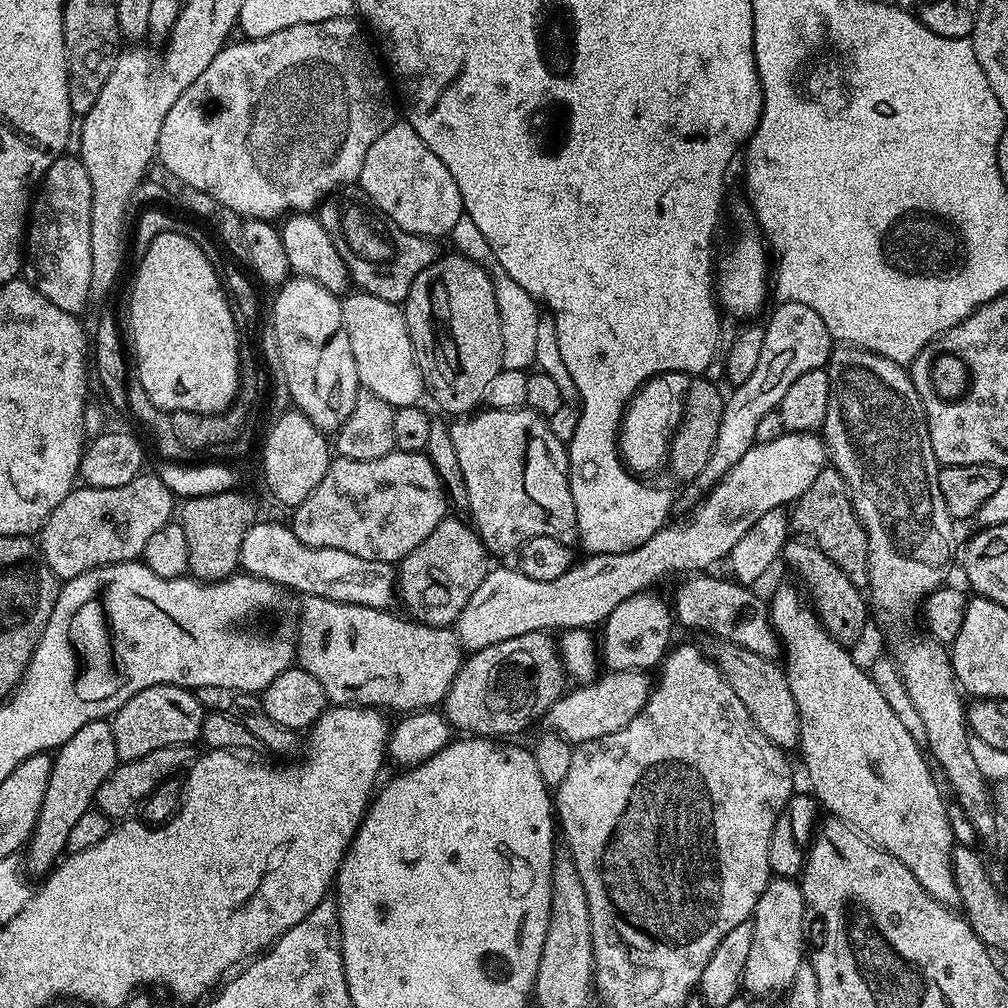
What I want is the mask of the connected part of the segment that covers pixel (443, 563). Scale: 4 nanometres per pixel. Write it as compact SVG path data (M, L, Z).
M445 518L441 524L434 526L430 538L414 546L414 550L410 550L410 554L406 554L406 558L398 564L398 592L404 595L404 604L413 616L411 619L417 625L427 626L432 630L441 630L447 624L455 625L466 602L474 598L474 590L482 586L486 571L484 556L486 557L486 549L471 527L466 528L460 521L452 518Z

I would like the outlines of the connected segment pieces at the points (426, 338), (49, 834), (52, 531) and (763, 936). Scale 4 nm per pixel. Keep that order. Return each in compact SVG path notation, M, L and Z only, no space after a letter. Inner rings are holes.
M449 250L450 252L437 255L430 266L426 266L426 270L422 270L422 274L418 274L418 278L414 278L414 282L410 286L408 296L402 302L404 309L404 317L406 318L406 326L410 334L410 342L412 349L416 355L416 364L420 368L420 373L424 379L427 391L432 392L432 396L436 399L436 404L441 408L441 413L460 412L456 414L468 414L477 407L475 406L479 400L483 401L488 395L488 387L490 382L494 382L494 378L502 368L502 326L498 318L498 302L494 298L494 286L492 285L492 277L488 271L477 260L472 260L469 256L464 256L463 253L457 250Z
M107 719L86 722L74 738L70 738L55 753L50 782L46 788L46 798L42 798L36 828L32 832L30 849L32 856L42 863L51 865L61 859L66 849L66 838L74 822L82 818L93 807L98 786L106 782L118 763L114 730Z
M141 474L136 476L130 482L126 482L126 486L114 486L113 488L80 486L70 493L69 496L62 498L62 502L52 511L50 518L38 533L38 547L45 562L50 566L50 570L56 576L57 581L73 580L74 578L78 578L78 574L99 568L102 564L125 564L127 560L136 560L137 558L143 557L144 551L146 550L146 542L154 535L154 530L162 530L162 526L170 523L174 516L174 504L172 508L172 502L174 502L173 493L167 488L165 482L162 482L162 478L158 474L148 475Z
M792 878L769 879L768 888L758 898L756 911L751 917L754 926L754 942L750 945L750 954L746 957L746 970L742 988L745 993L752 996L772 996L775 992L787 993L794 982L801 961L805 959L804 954L804 911L806 905L804 896L800 893L800 885Z

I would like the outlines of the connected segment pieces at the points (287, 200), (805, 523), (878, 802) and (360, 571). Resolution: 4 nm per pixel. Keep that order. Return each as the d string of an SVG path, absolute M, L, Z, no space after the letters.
M345 18L342 20L327 20L326 22L306 22L302 26L290 26L286 30L278 30L278 34L270 34L266 38L258 38L257 40L244 38L241 39L241 44L232 42L221 48L220 53L214 58L214 62L210 62L210 66L206 66L206 70L202 70L202 74L198 74L198 78L194 78L194 82L190 82L190 86L186 86L182 98L178 98L178 102L174 102L174 106L170 106L170 114L166 114L166 122L162 122L158 145L158 160L164 164L166 170L170 170L170 173L177 175L184 186L193 187L196 191L204 191L210 198L216 200L217 205L221 209L234 212L241 218L255 218L257 220L271 221L273 218L276 218L272 216L278 215L277 217L279 217L285 211L285 209L283 210L284 207L288 208L286 210L315 209L316 199L323 192L330 191L335 184L348 184L351 180L352 183L359 181L362 162L366 162L366 150L370 150L370 146L374 146L374 141L382 138L382 134L386 134L386 130L390 130L390 126L397 123L398 116L396 116L396 108L392 105L391 98L388 97L388 80L384 77L385 69L382 67L382 64L382 69L380 69L380 64L376 61L376 56L372 53L372 48L368 45L367 38L364 37L365 29L363 27L360 29L354 21L355 19Z
M831 466L824 467L818 478L814 478L810 484L810 490L803 492L800 499L795 501L792 510L791 523L795 527L797 524L802 531L809 532L812 535L811 543L825 552L840 567L842 574L854 582L856 588L867 589L870 584L870 554L864 545L864 533L860 530L858 514L848 496L848 486L842 474Z
M784 584L772 596L772 604L770 600L770 619L772 627L778 637L779 643L782 645L782 667L784 674L788 678L788 685L794 694L794 702L798 706L798 714L800 715L800 742L798 752L804 755L804 764L808 767L808 776L812 779L811 791L814 793L815 799L821 804L824 803L829 808L831 815L837 820L847 822L855 831L859 832L864 839L869 840L871 844L876 845L883 852L889 852L894 858L898 858L898 862L902 862L902 866L906 866L906 870L910 870L910 874L914 874L914 878L918 878L918 882L925 888L935 900L948 902L953 899L954 885L952 882L952 865L951 853L954 847L954 837L951 832L950 824L947 822L947 812L945 809L945 797L939 788L934 784L934 778L930 774L930 770L926 768L925 753L920 753L921 745L911 736L910 732L902 726L901 719L891 710L889 703L882 698L881 691L874 686L871 675L867 671L864 672L856 665L856 660L851 656L849 649L845 645L839 644L835 637L824 627L823 620L815 611L812 612L804 605L804 600L791 588L790 585Z
M258 520L249 525L240 547L240 565L249 575L274 581L305 597L336 600L337 605L361 604L367 608L387 609L392 592L394 594L393 565L354 558L354 554L346 554L346 550L311 548L302 543L284 522Z

